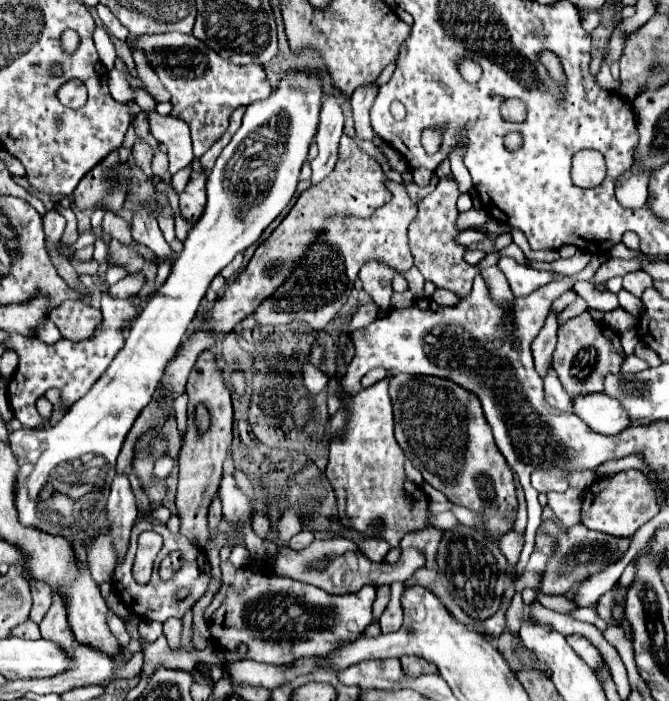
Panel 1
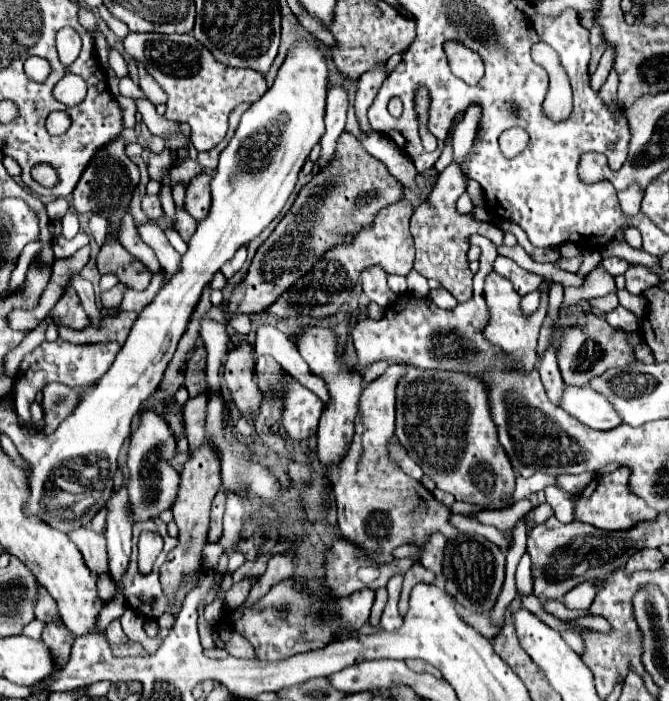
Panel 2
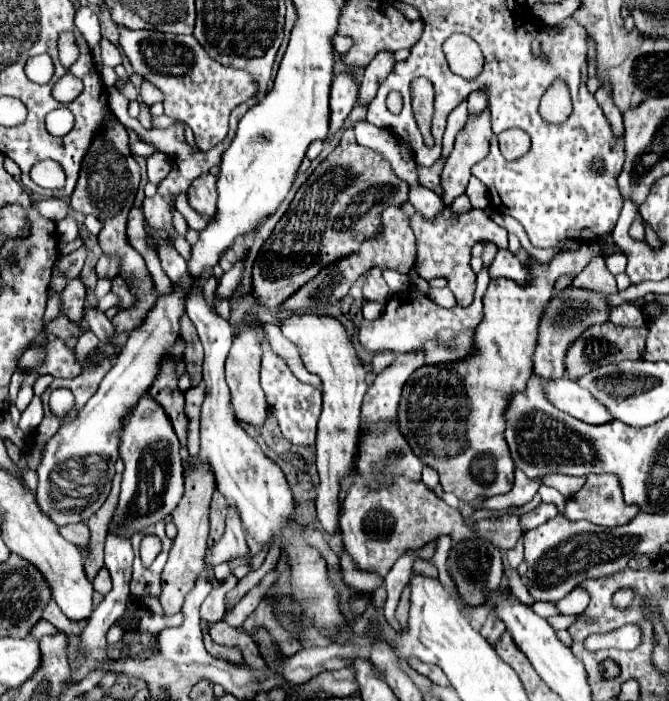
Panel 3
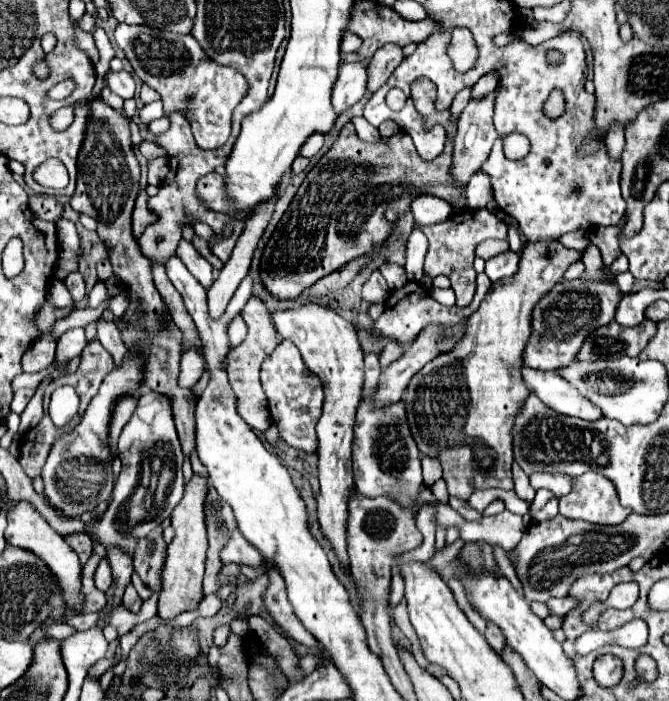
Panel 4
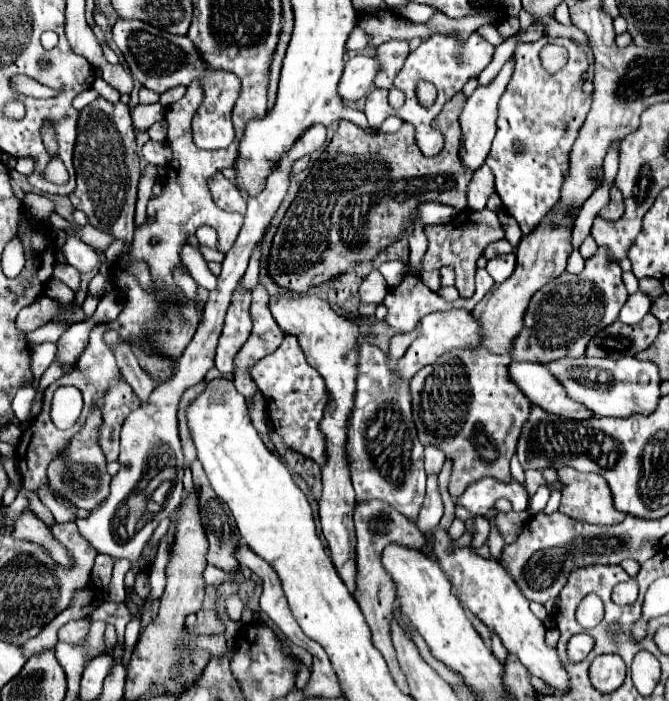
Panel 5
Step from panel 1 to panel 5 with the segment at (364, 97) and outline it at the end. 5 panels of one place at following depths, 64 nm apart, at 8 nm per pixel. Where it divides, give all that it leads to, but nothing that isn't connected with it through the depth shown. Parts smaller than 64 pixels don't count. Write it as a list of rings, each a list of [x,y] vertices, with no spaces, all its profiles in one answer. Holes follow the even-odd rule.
[[[390,40],[382,46],[378,46],[376,58],[380,60],[380,72],[376,74],[374,86],[376,88],[392,88],[392,82],[408,54],[410,54],[408,42],[402,42],[402,40]]]

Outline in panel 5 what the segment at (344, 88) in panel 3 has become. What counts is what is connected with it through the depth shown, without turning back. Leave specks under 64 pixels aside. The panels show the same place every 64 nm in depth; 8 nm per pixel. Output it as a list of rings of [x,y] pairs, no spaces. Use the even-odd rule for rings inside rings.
[[[374,56],[348,58],[338,84],[338,96],[342,100],[352,102],[364,98],[372,88],[376,72],[378,72],[378,60]]]

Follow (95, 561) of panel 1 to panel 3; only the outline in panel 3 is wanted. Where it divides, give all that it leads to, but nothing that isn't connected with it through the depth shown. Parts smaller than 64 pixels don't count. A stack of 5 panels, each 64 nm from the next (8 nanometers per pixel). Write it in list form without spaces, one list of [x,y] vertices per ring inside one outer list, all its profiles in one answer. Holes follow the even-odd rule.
[[[84,522],[64,526],[64,528],[60,528],[60,534],[62,534],[66,540],[70,540],[72,544],[76,544],[78,548],[80,548],[80,544],[82,544],[82,546],[86,548],[86,550],[84,550],[84,556],[90,558],[90,530],[88,530],[88,526],[86,526]]]

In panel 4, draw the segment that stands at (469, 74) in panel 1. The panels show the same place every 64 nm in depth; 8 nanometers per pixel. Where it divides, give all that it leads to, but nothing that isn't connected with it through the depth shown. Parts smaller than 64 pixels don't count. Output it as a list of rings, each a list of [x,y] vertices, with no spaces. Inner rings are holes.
[[[456,28],[456,32],[452,32],[448,55],[458,72],[468,72],[474,68],[478,60],[478,48],[468,28]]]

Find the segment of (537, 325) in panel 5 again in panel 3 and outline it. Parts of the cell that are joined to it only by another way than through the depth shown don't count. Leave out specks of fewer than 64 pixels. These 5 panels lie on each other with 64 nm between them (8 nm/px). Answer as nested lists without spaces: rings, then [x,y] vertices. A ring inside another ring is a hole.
[[[566,288],[556,298],[552,298],[544,310],[538,334],[538,346],[534,352],[534,374],[544,380],[556,380],[564,376],[564,356],[568,346],[592,324],[604,324],[608,320],[608,304],[602,294],[590,290],[572,290]]]

